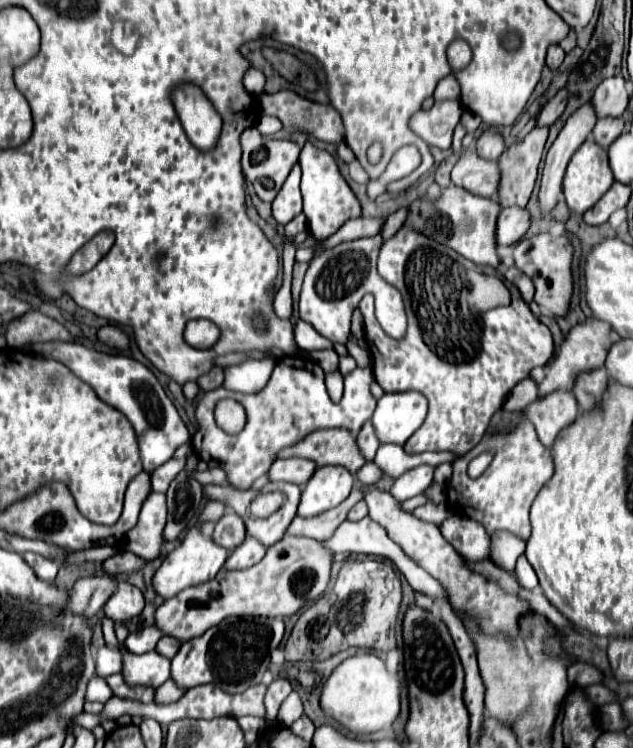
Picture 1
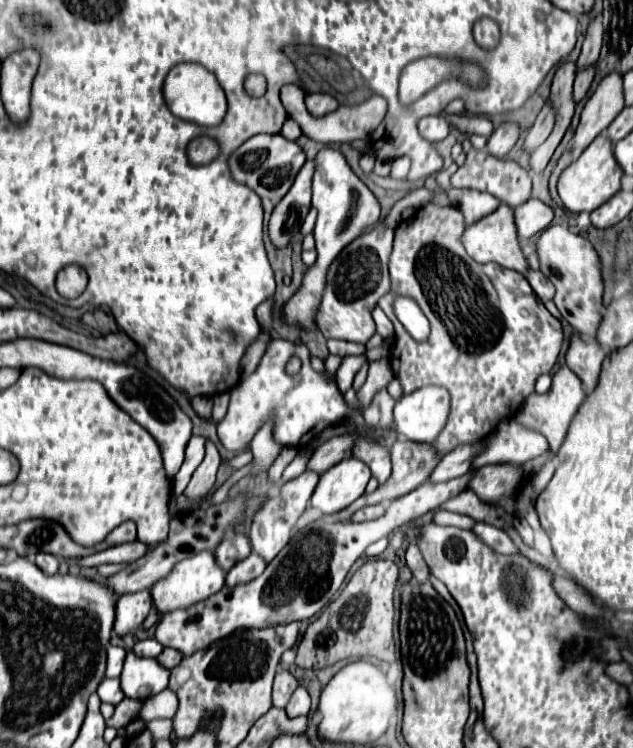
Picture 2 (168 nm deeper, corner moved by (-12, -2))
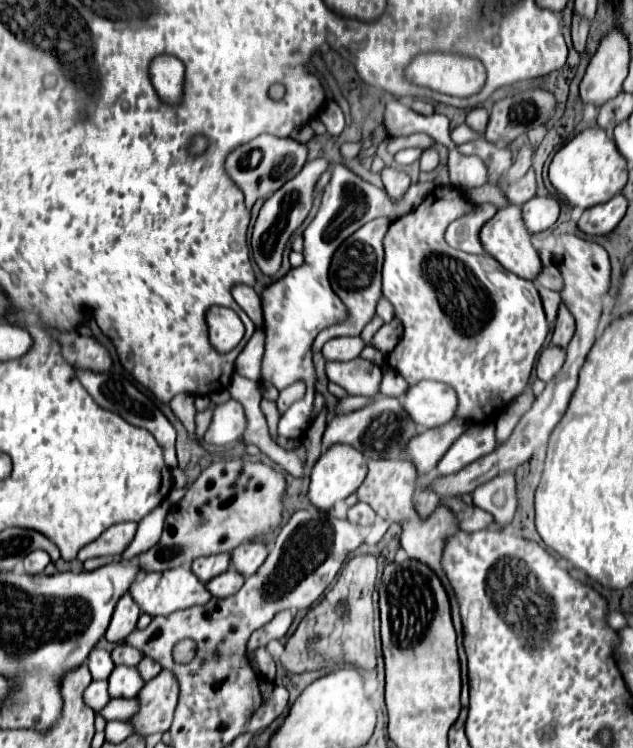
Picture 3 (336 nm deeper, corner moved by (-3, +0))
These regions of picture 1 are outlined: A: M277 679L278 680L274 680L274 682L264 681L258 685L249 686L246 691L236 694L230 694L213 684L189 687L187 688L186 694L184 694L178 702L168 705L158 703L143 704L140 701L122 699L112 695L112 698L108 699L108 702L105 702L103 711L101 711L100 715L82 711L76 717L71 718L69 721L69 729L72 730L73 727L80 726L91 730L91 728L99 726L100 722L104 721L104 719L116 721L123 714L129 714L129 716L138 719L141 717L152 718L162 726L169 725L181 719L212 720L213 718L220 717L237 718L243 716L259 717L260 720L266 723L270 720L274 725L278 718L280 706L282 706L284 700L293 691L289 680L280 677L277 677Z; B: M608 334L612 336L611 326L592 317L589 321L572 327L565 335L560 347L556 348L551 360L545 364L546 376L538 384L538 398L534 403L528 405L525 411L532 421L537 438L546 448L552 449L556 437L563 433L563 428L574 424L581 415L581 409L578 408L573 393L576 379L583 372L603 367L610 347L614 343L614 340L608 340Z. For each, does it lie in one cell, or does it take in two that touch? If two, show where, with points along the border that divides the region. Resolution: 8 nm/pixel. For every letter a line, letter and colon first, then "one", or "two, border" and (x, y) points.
A: two, border (268, 682), (263, 698), (264, 720)
B: two, border (572, 393), (558, 389), (535, 402)

